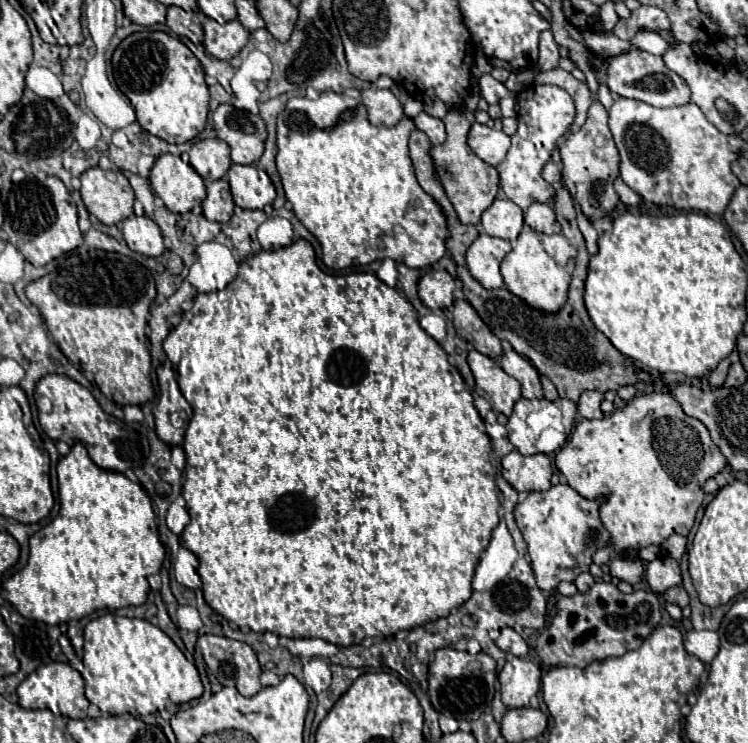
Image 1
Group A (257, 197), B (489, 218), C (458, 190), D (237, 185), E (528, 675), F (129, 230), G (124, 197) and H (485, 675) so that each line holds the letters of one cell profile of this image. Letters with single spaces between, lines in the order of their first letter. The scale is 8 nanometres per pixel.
A D
B
C
E
F
G
H

